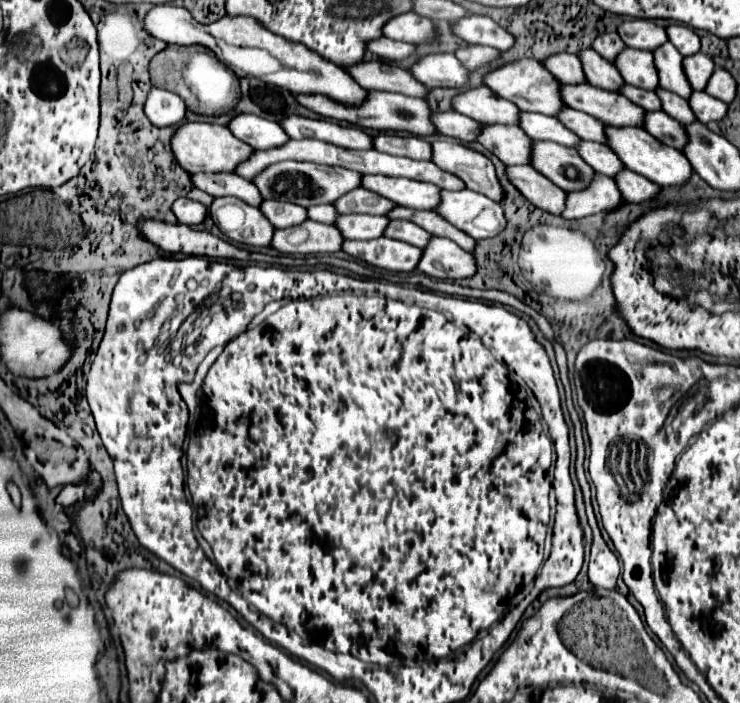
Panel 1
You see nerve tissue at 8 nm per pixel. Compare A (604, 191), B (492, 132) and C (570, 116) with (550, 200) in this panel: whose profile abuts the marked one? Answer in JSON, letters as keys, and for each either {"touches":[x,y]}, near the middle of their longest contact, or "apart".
{"A":{"touches":[564,204]},"B":{"touches":[518,164]},"C":"apart"}

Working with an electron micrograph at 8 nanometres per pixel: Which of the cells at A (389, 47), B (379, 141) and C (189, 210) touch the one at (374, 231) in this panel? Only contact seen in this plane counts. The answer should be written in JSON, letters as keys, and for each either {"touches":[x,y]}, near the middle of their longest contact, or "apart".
{"A":"apart","B":"apart","C":"apart"}

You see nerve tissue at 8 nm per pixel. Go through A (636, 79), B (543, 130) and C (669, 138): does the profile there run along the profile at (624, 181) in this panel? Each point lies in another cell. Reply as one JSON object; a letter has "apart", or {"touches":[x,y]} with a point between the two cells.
{"A":"apart","B":"apart","C":"apart"}

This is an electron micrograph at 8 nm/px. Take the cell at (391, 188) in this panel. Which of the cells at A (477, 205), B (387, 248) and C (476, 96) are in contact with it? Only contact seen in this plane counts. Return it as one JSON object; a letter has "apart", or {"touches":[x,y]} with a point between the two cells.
{"A":{"touches":[439,199]},"B":"apart","C":"apart"}

